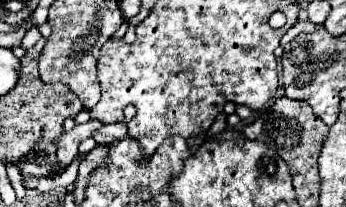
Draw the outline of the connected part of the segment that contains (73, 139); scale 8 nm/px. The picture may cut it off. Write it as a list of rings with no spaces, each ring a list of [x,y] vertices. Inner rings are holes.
[[[87,121],[83,125],[75,125],[71,131],[63,131],[61,137],[59,137],[59,143],[57,143],[57,163],[55,167],[51,169],[51,177],[63,173],[71,161],[77,157],[77,147],[83,139],[91,137],[93,131],[97,131],[101,127],[99,121]]]

